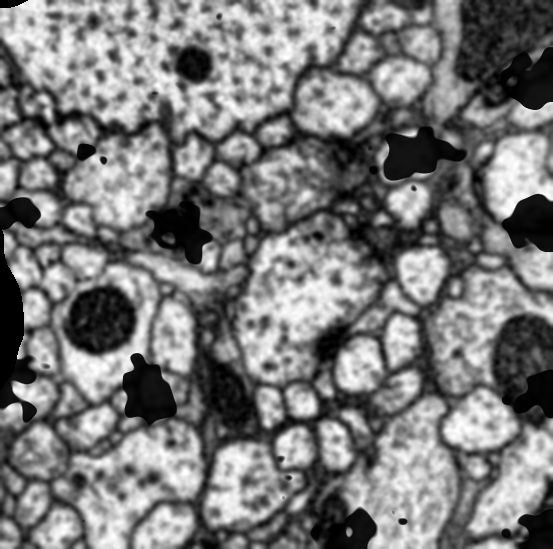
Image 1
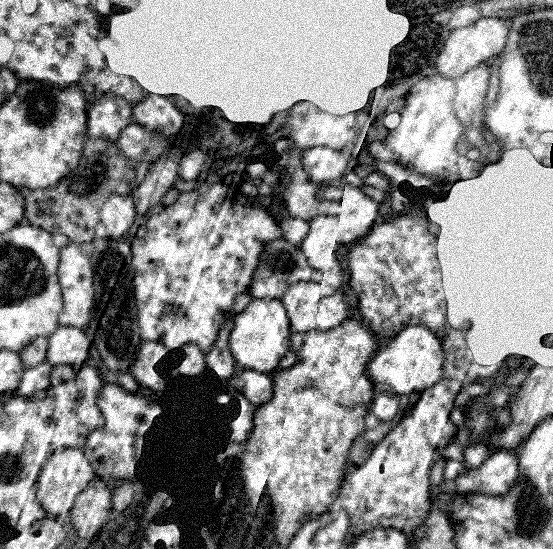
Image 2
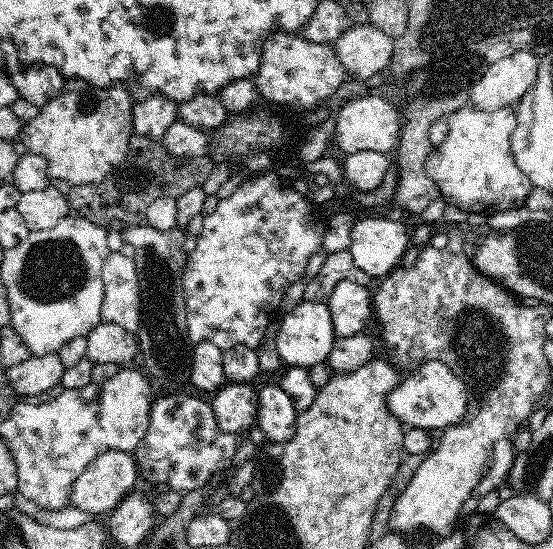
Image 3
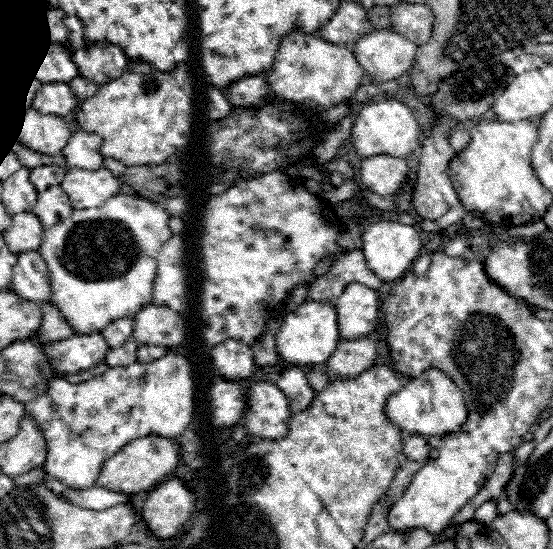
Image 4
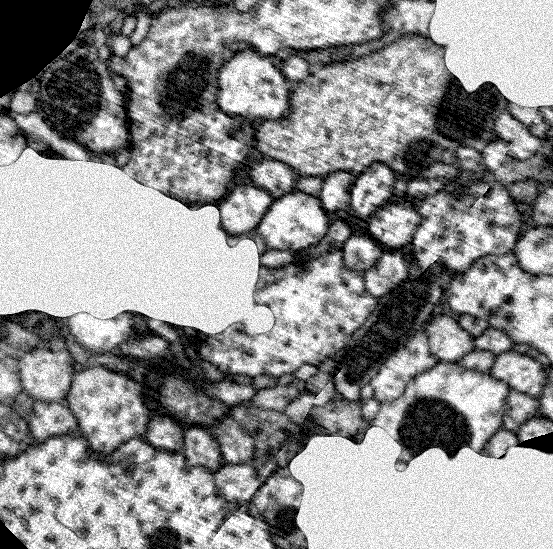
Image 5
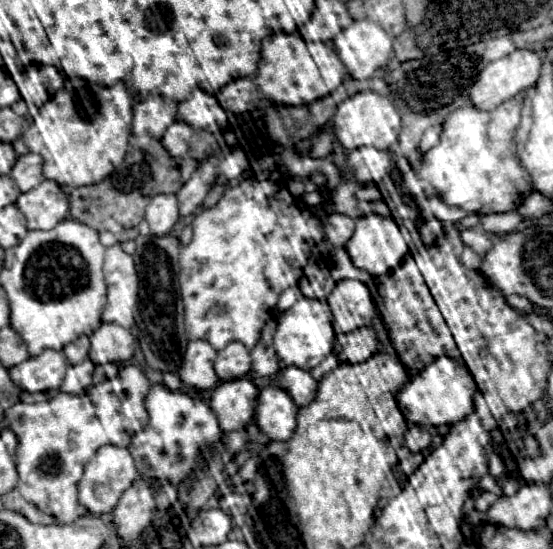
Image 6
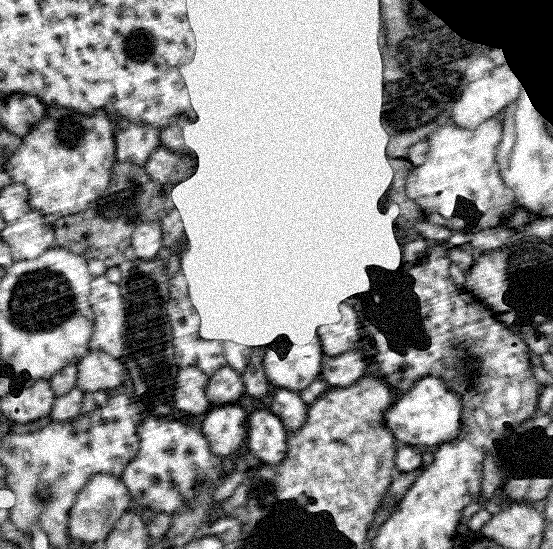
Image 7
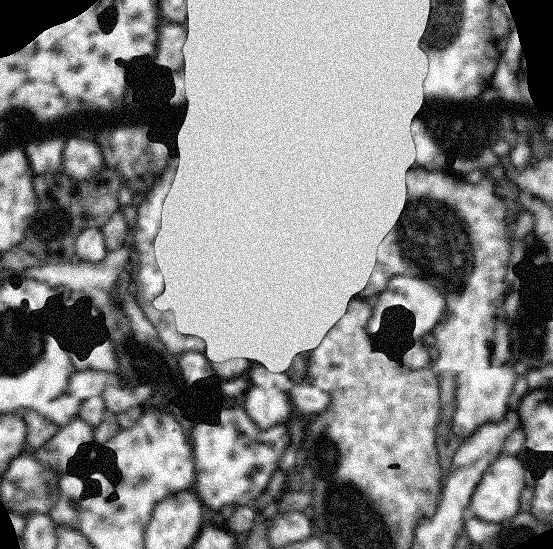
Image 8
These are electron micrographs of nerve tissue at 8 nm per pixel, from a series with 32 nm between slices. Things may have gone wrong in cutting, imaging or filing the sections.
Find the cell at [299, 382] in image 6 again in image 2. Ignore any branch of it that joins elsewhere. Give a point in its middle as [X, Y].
[258, 388]

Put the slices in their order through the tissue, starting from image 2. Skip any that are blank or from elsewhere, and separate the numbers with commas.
2, 6, 7, 5, 3, 4, 8, 1

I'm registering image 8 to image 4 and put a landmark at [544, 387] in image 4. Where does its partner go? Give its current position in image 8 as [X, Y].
[500, 243]

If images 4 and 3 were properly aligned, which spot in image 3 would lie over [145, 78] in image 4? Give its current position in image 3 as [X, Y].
[82, 97]

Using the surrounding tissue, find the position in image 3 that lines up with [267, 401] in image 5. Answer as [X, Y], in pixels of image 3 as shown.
[193, 193]

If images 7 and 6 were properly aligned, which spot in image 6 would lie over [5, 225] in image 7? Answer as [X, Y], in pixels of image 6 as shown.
[20, 195]

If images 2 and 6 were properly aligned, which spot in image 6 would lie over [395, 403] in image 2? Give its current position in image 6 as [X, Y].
[427, 434]

